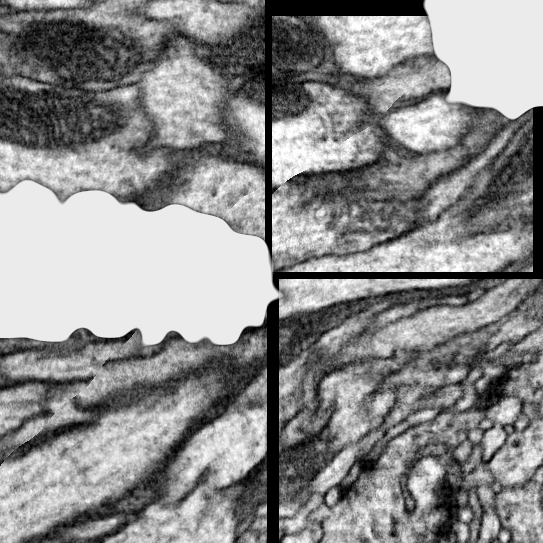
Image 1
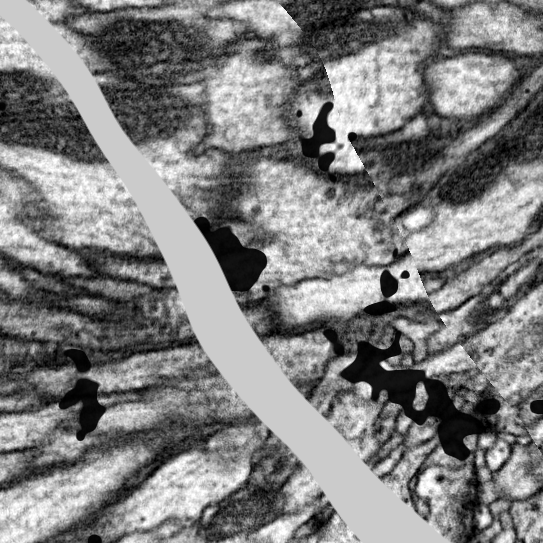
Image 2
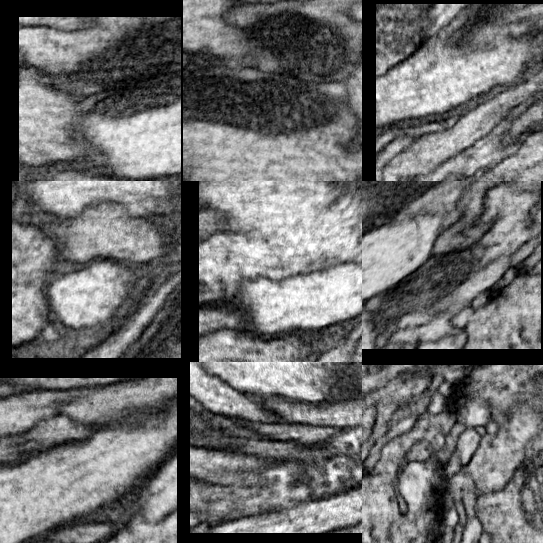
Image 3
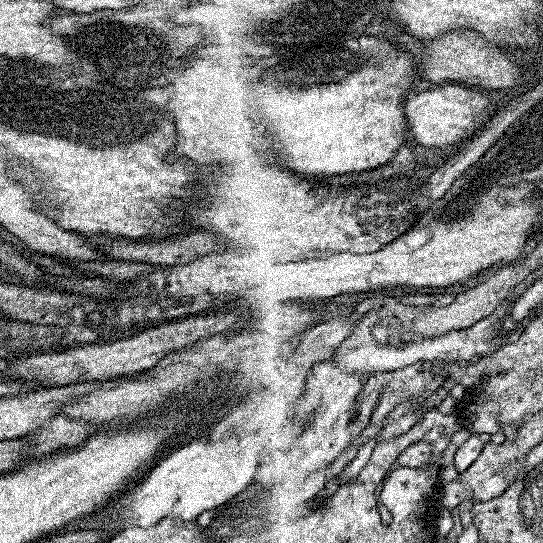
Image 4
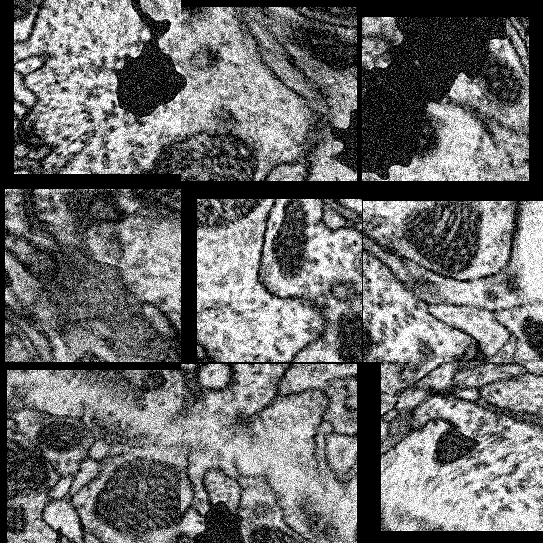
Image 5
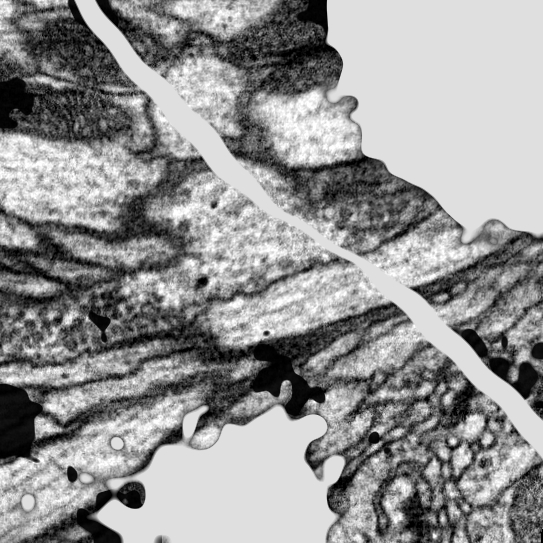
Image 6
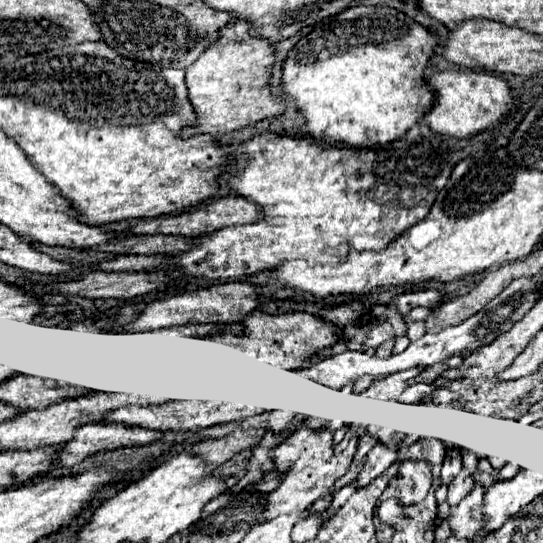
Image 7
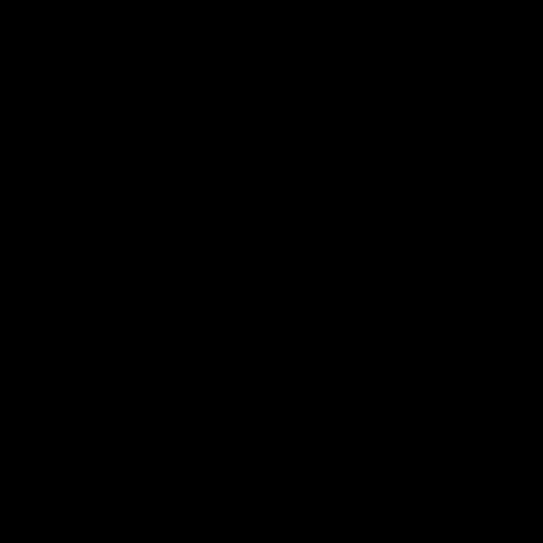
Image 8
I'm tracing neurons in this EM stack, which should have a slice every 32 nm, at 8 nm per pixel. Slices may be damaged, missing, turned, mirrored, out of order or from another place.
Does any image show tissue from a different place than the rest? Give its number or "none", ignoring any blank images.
5

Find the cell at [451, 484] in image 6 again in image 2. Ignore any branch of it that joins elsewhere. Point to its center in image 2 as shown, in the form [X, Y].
[488, 493]

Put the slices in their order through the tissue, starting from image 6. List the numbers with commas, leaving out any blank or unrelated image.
6, 1, 3, 4, 2, 7

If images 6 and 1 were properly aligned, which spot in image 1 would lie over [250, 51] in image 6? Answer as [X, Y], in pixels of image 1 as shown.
[222, 58]

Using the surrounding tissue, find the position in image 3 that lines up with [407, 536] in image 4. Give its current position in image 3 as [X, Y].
[421, 526]

